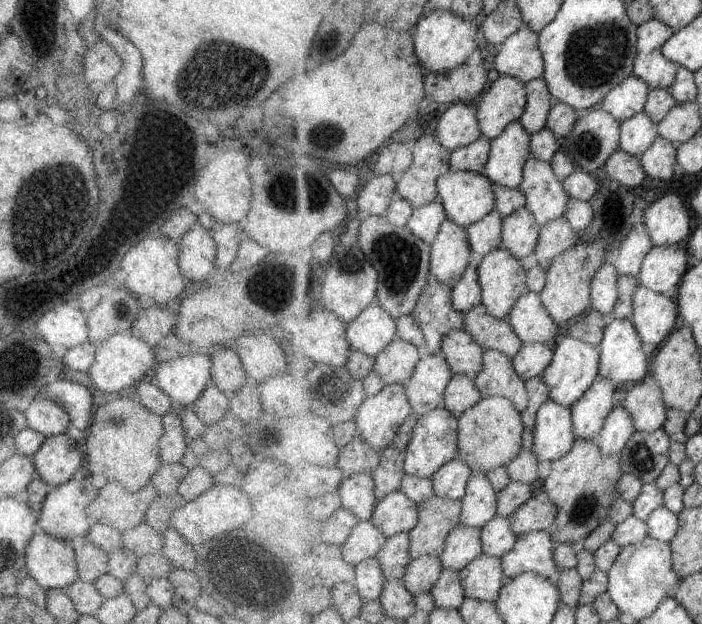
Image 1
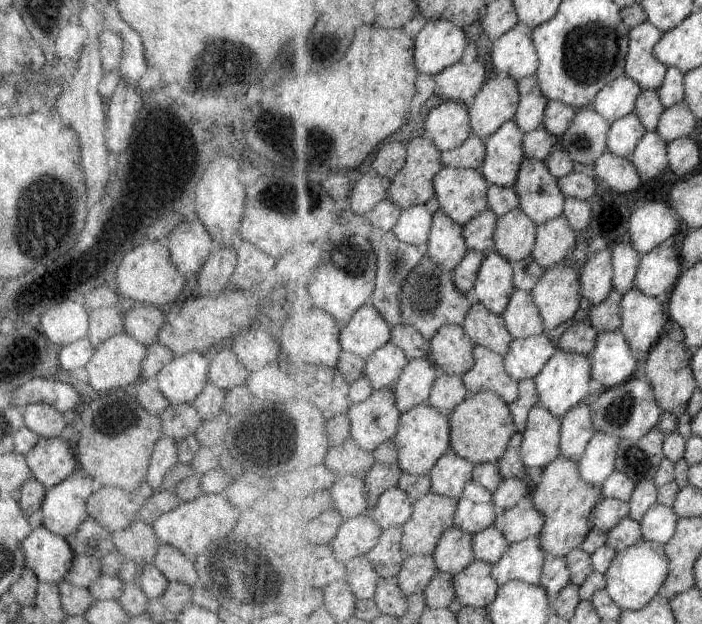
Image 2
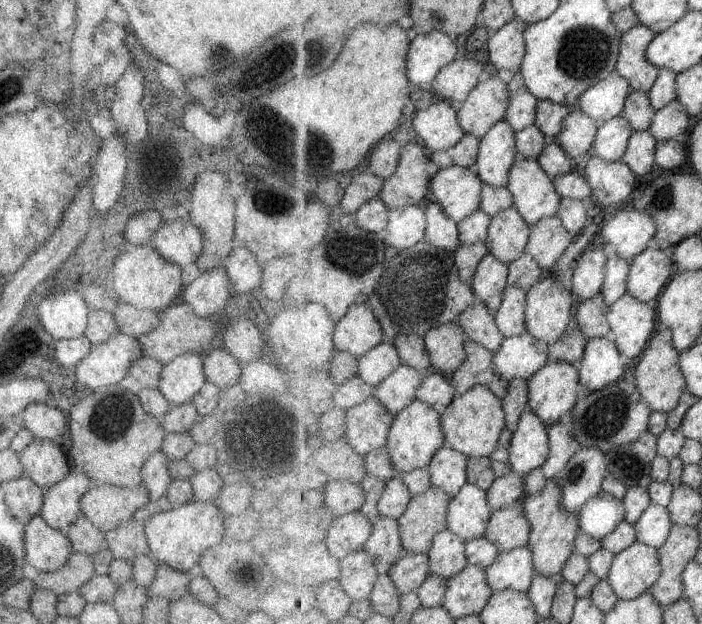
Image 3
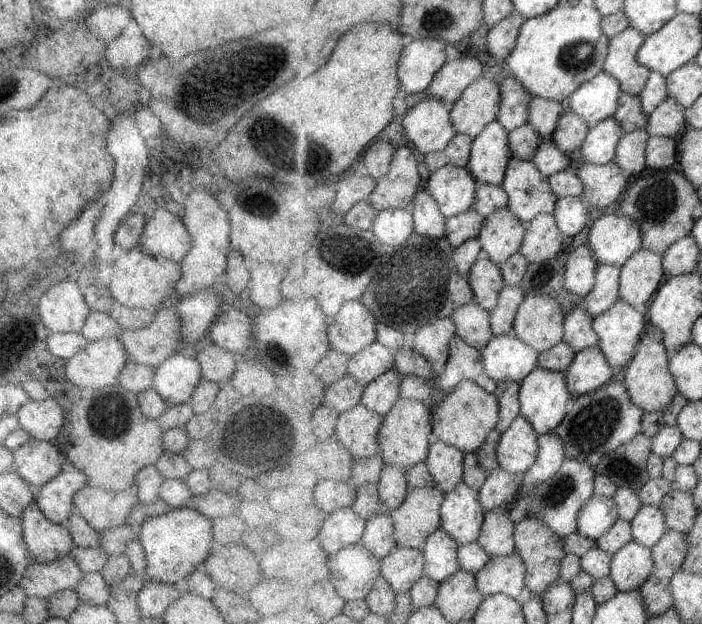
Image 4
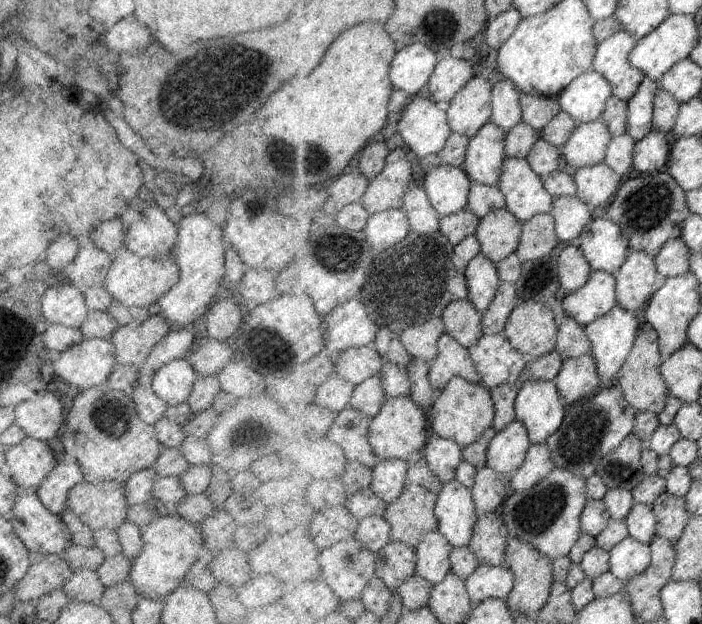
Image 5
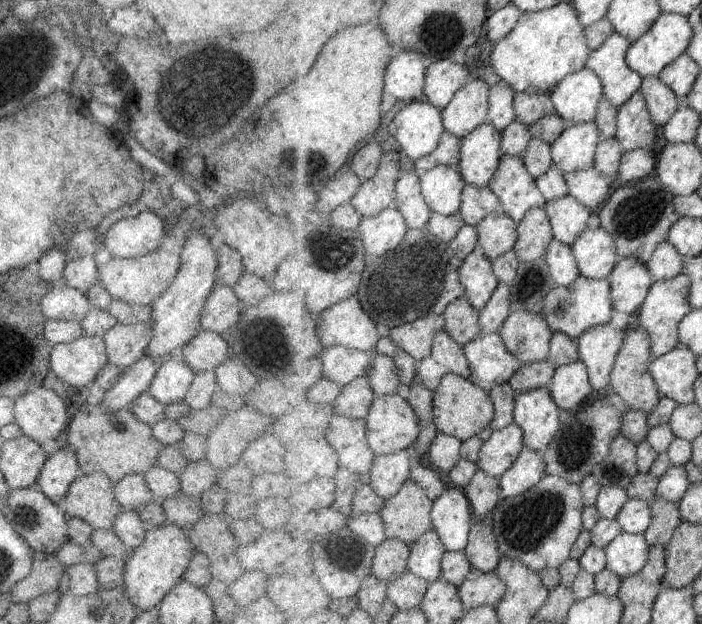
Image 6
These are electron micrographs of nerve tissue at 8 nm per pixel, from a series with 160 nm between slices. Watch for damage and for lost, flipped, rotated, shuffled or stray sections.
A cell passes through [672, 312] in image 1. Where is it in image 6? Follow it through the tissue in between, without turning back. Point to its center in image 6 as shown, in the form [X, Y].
[600, 347]

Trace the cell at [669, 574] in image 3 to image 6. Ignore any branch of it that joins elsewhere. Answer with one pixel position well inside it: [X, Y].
[640, 592]

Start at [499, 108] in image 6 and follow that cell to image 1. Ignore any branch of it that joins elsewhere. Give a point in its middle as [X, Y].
[540, 102]

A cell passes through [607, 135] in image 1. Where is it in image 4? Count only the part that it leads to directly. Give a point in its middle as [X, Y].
[572, 133]

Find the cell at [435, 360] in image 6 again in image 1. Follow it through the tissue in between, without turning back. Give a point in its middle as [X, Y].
[500, 379]

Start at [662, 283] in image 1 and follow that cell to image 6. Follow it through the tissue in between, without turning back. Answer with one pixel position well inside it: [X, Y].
[632, 280]

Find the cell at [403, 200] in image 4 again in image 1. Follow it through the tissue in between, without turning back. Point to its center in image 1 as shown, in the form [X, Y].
[419, 186]

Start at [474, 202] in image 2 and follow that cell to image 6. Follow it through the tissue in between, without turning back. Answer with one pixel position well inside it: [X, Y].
[444, 187]

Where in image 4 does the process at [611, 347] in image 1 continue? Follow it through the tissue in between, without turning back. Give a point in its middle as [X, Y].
[591, 370]

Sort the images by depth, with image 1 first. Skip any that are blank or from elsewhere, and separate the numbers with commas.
1, 2, 3, 4, 5, 6

